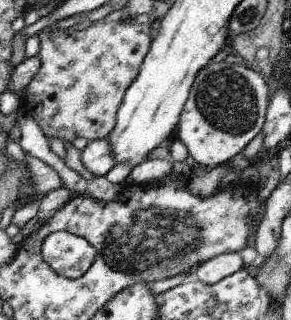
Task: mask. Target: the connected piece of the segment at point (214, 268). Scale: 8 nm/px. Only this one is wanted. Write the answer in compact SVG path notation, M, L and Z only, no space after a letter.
M240 253L221 254L197 266L193 278L200 279L204 284L213 285L242 268L242 256Z

